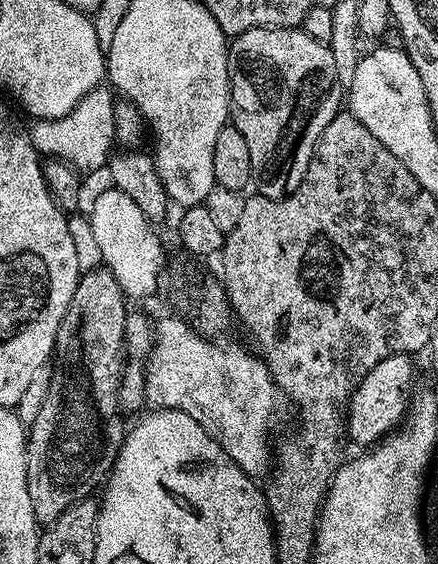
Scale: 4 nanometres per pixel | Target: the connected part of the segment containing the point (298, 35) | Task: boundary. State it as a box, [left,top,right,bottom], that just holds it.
[227,26,345,198]

